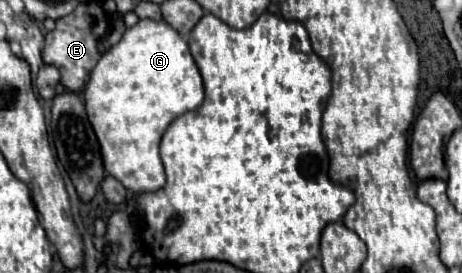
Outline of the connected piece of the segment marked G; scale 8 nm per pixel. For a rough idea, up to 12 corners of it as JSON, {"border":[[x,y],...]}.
{"border":[[141,19],[85,87],[105,171],[165,187],[161,135],[205,93],[187,41]]}

